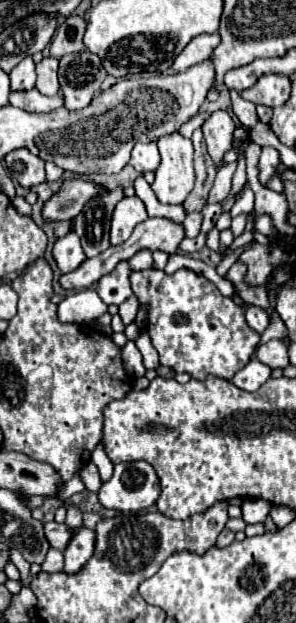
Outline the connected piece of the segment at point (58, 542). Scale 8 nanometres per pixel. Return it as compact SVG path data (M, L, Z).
M46 522L44 530L46 530L46 538L48 538L50 546L64 552L72 538L72 530L66 524L58 524L58 522Z

